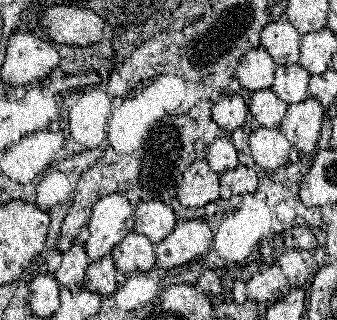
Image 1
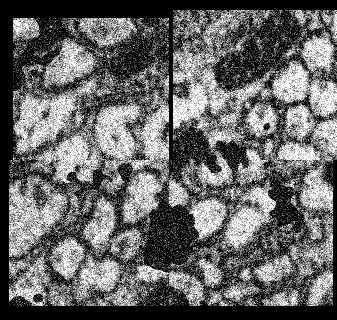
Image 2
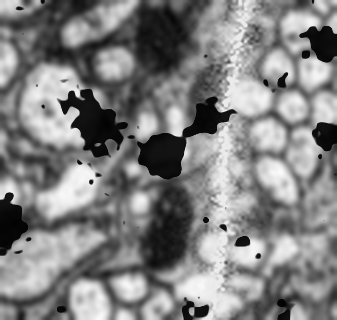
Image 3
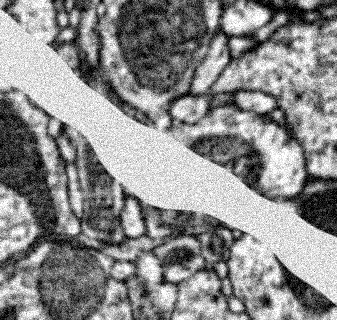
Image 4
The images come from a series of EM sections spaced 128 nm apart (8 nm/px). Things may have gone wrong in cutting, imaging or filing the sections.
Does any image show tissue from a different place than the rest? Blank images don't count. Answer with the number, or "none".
4

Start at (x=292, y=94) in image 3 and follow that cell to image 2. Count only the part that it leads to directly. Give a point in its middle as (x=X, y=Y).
(x=325, y=97)

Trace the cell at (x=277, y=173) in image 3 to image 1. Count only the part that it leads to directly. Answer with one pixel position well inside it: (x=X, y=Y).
(x=271, y=149)

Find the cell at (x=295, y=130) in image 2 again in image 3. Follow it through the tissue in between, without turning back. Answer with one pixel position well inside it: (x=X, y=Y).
(x=269, y=136)

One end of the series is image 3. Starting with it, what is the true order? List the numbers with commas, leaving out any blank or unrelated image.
3, 1, 2

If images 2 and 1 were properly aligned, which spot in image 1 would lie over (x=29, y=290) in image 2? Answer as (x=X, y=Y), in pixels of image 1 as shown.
(x=12, y=319)

